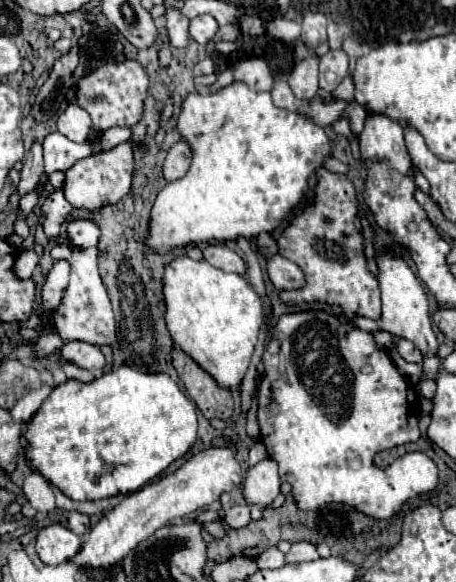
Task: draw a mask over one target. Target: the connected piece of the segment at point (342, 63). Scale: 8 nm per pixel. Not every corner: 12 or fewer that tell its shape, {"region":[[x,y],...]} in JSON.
{"region":[[343,49],[319,59],[319,87],[333,91],[349,71]]}

